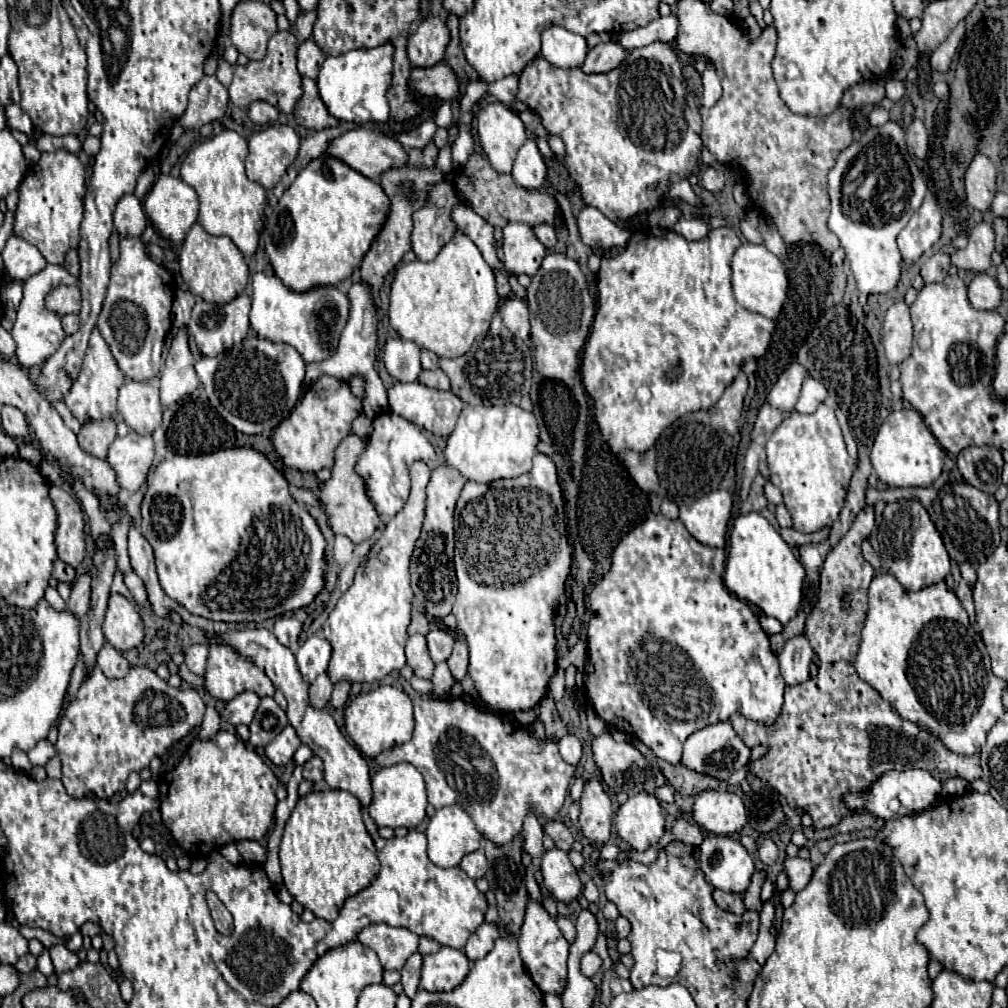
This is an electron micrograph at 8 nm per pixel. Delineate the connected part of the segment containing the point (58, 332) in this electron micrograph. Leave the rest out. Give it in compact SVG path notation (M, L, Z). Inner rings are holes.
M48 264L42 272L38 272L36 276L32 276L32 278L28 278L24 282L24 298L20 302L20 308L18 308L16 324L14 324L12 332L10 332L12 338L14 338L14 342L16 342L16 358L18 358L18 364L24 370L42 364L48 356L52 356L60 348L62 338L64 338L60 316L54 314L54 312L48 312L44 308L46 294L54 286L60 286L60 284L78 284L78 282L80 282L78 276L72 276L66 268L62 268L58 264Z

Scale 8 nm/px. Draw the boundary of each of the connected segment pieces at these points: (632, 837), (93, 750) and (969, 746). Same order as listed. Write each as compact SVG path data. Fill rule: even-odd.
M648 792L634 794L616 812L614 826L618 836L634 850L644 852L664 834L664 810L656 796Z
M134 666L126 678L114 680L94 668L90 676L84 678L76 700L66 706L66 712L58 724L56 756L62 762L62 784L66 792L74 798L84 798L86 792L98 798L110 798L126 788L130 772L140 772L148 768L154 756L166 754L172 742L182 740L194 726L202 722L204 702L196 690L182 690L168 686L152 668Z
M882 574L876 576L868 588L868 612L862 628L860 650L856 656L856 672L868 682L880 696L908 722L918 724L922 730L934 734L946 748L958 754L978 754L986 744L988 730L1004 716L1002 692L1006 682L992 674L990 656L984 648L980 634L970 626L968 614L962 608L958 596L938 582L920 592L912 592L900 586L900 582Z

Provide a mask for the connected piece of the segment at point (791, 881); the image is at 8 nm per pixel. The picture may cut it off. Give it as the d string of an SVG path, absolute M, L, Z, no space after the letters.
M786 858L784 860L784 870L788 874L788 888L794 892L800 892L812 878L814 866L810 860L802 858Z

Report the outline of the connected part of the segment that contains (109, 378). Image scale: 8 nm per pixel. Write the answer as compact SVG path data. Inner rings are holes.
M94 328L89 339L86 356L84 356L80 378L74 382L70 394L66 394L64 402L80 422L86 422L86 420L92 420L92 418L94 420L114 420L118 388L124 384L124 380L126 380L126 376L122 374L114 356L110 354L108 344L104 342L98 328Z

